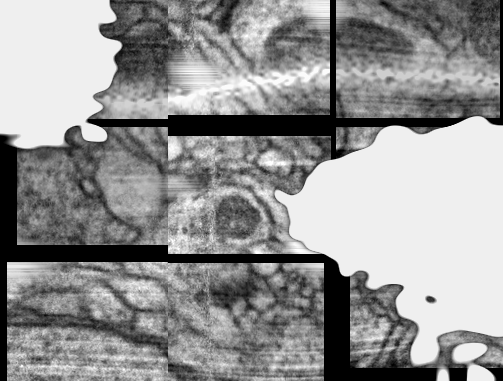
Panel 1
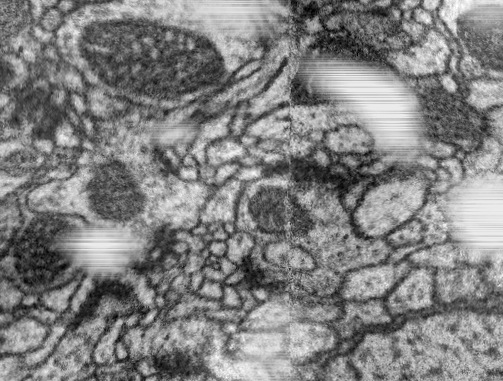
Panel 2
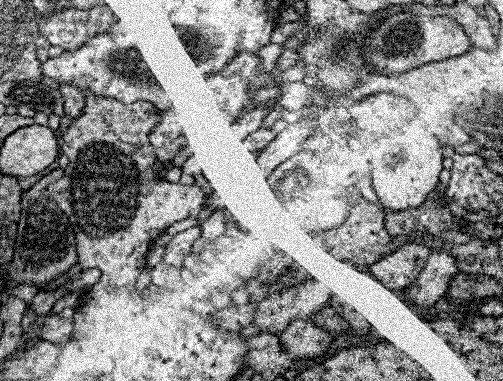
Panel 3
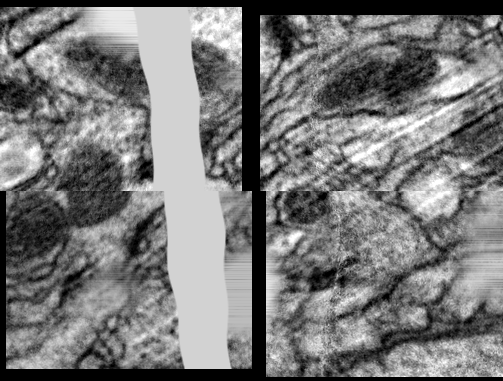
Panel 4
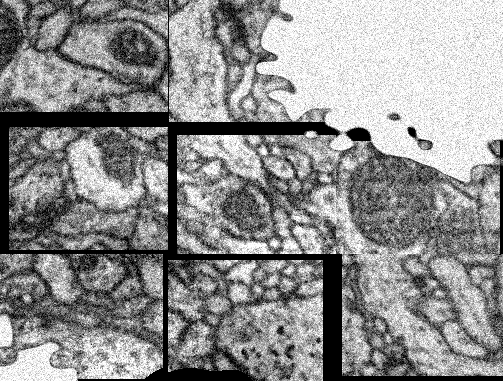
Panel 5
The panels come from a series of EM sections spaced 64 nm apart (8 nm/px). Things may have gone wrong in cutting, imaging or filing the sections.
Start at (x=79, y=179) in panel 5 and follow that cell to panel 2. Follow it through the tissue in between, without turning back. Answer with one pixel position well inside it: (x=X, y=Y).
(x=389, y=203)

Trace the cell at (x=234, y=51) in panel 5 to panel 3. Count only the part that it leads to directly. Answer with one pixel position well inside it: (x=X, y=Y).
(x=268, y=54)

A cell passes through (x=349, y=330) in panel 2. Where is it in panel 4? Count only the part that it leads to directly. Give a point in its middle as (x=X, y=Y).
(x=410, y=316)

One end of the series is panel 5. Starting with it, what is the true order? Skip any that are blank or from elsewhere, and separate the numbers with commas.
5, 3, 4, 1, 2

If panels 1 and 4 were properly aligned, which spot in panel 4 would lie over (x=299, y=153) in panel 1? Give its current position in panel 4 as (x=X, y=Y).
(x=228, y=144)

